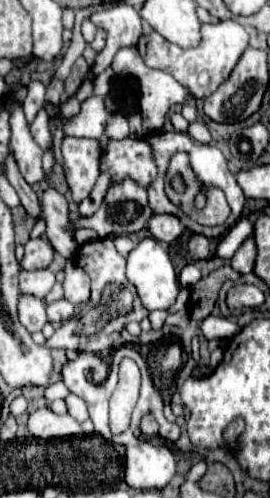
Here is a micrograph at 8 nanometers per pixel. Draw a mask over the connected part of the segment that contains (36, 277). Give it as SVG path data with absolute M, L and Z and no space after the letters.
M47 268L43 270L23 270L19 274L19 284L21 284L21 294L29 294L35 298L45 298L45 294L53 288L55 284L55 274Z

